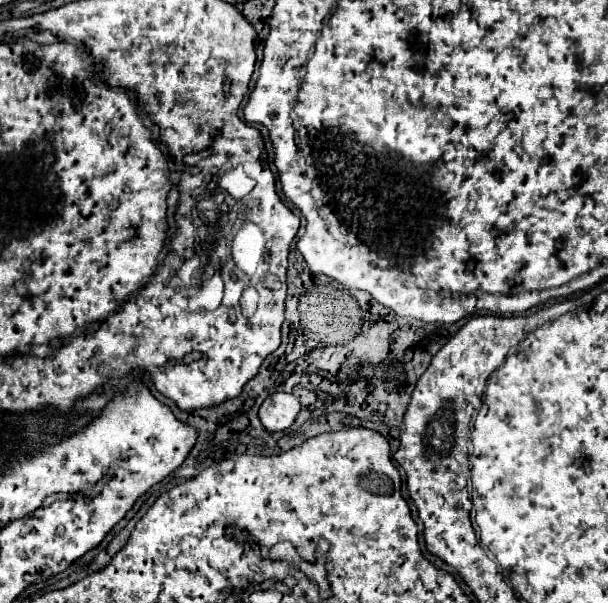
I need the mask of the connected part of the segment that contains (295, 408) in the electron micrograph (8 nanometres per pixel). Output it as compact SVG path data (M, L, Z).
M274 393L260 407L262 427L270 433L288 429L300 411L300 401L290 393Z

